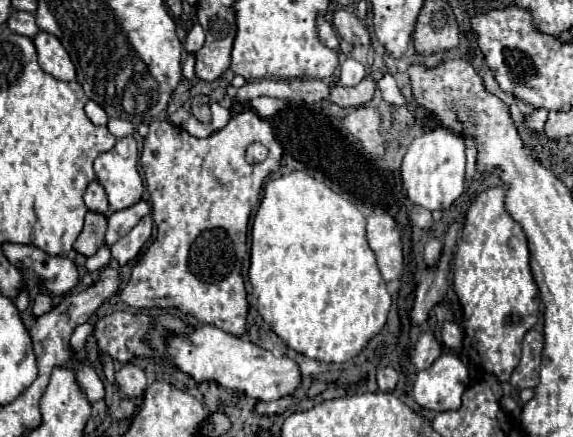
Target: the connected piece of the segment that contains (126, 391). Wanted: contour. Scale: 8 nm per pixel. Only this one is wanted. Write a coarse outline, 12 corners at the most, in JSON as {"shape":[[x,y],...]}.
{"shape":[[135,364],[115,372],[119,394],[139,398],[147,388],[145,372]]}

